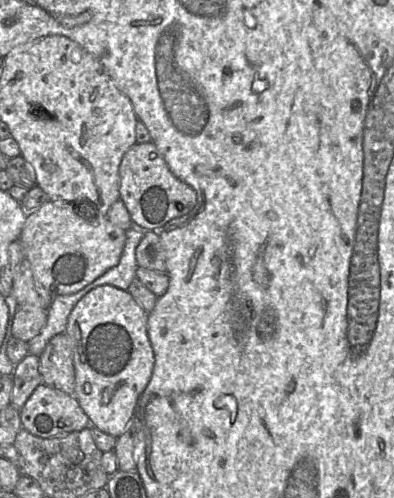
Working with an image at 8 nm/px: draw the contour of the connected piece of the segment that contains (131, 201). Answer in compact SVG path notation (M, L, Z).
M152 141L136 142L127 150L119 166L119 177L120 199L130 214L133 226L144 231L159 231L168 221L188 214L197 204L195 190L170 171Z

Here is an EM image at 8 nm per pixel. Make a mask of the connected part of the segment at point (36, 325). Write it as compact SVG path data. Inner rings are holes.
M18 305L12 325L12 336L29 343L43 329L48 309L33 305Z

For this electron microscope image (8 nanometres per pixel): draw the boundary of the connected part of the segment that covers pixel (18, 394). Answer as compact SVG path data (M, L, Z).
M28 353L14 367L11 404L18 410L21 410L34 390L42 383L39 363L39 356Z

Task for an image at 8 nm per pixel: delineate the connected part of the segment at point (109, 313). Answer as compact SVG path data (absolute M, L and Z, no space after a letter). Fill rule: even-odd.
M100 285L84 295L72 309L65 333L73 352L75 388L73 395L88 416L90 425L115 436L121 436L136 416L137 405L154 368L154 352L148 337L148 313L128 290Z

